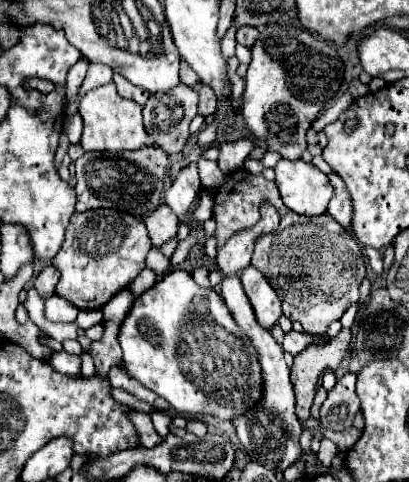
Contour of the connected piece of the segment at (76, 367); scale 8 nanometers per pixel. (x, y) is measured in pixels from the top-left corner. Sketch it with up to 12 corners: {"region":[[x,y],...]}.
{"region":[[65,350],[51,356],[51,366],[69,376],[81,376],[81,356]]}

